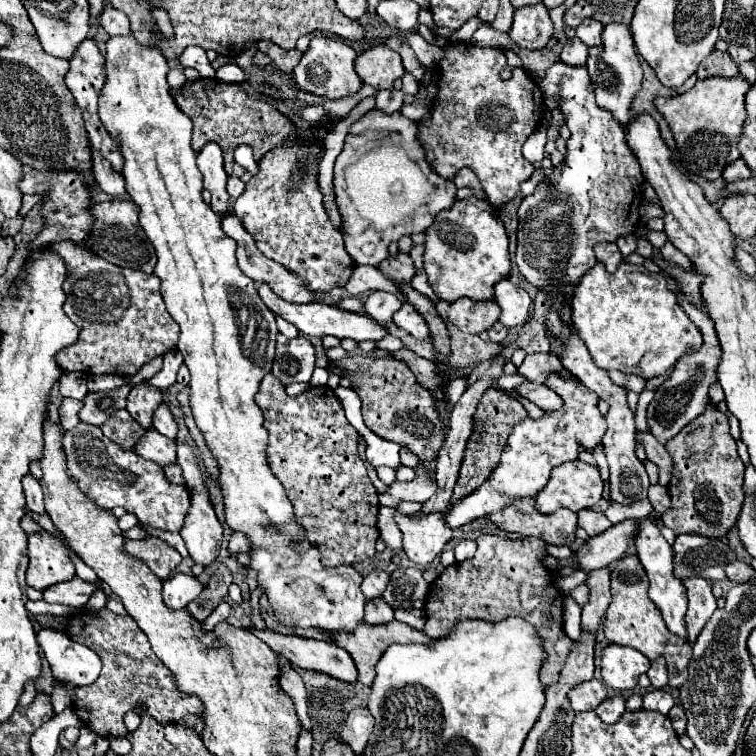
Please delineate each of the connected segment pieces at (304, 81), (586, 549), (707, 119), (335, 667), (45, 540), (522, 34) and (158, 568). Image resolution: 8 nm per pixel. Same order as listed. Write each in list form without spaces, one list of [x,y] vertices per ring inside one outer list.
[[[317,35],[311,39],[309,49],[303,53],[299,65],[293,69],[293,77],[301,89],[307,89],[311,93],[317,93],[317,95],[323,95],[329,99],[347,97],[347,95],[357,93],[363,85],[359,81],[359,75],[353,69],[355,57],[357,57],[357,53],[343,41],[325,37],[325,35]]]
[[[625,519],[613,525],[611,529],[607,529],[605,533],[601,533],[599,537],[591,537],[575,553],[579,561],[579,569],[593,571],[593,569],[601,569],[619,561],[625,555],[629,541],[635,539],[637,527],[639,527],[637,519]]]
[[[737,75],[731,79],[709,77],[695,83],[695,87],[687,93],[675,97],[657,97],[655,107],[667,121],[677,151],[685,157],[685,169],[689,173],[701,175],[705,179],[721,177],[725,165],[739,159],[739,135],[745,121],[745,93],[749,91],[749,83]]]
[[[249,627],[249,631],[253,631],[261,641],[265,641],[273,651],[287,657],[293,667],[327,673],[329,677],[335,677],[335,679],[345,681],[345,683],[357,683],[357,669],[355,669],[353,657],[349,657],[349,653],[345,649],[341,649],[341,647],[337,647],[333,643],[325,643],[325,641],[317,641],[317,639],[305,639],[305,637],[297,637],[297,635],[281,635],[277,631],[273,631],[273,629],[257,631],[257,629]]]
[[[41,529],[37,533],[31,533],[27,539],[27,585],[41,591],[55,583],[69,581],[71,577],[75,577],[75,565],[71,561],[65,537],[51,535],[49,531]]]
[[[543,3],[525,5],[515,9],[513,25],[509,29],[511,39],[523,49],[543,49],[551,39],[553,23]]]
[[[151,535],[141,541],[125,539],[125,551],[133,557],[143,559],[151,567],[151,571],[161,579],[171,577],[181,563],[181,555],[173,547]]]

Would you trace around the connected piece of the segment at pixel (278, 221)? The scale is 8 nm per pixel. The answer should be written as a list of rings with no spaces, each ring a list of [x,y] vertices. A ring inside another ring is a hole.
[[[317,123],[311,139],[285,139],[283,145],[265,153],[259,161],[259,173],[247,181],[243,195],[233,205],[233,213],[253,235],[261,253],[281,263],[291,273],[297,273],[309,291],[345,287],[353,273],[353,259],[345,251],[341,231],[329,223],[319,191],[319,163],[329,131],[325,123]]]

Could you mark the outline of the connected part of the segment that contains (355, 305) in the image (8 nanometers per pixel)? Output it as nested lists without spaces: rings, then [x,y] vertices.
[[[345,297],[345,299],[337,301],[337,307],[339,309],[345,309],[345,311],[353,312],[358,312],[362,308],[362,312],[365,313],[364,304],[357,297]]]

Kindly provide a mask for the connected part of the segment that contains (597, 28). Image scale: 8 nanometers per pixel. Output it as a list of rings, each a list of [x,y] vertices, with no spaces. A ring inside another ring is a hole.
[[[585,19],[579,27],[577,27],[577,37],[587,45],[587,47],[595,47],[601,45],[601,33],[603,33],[603,23],[595,21],[595,19]]]

